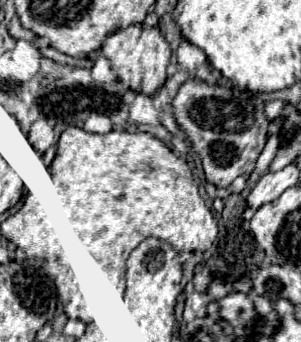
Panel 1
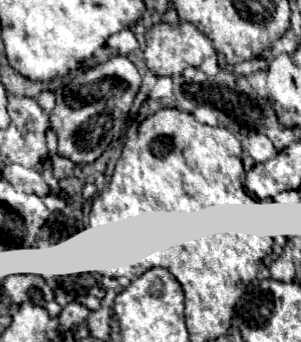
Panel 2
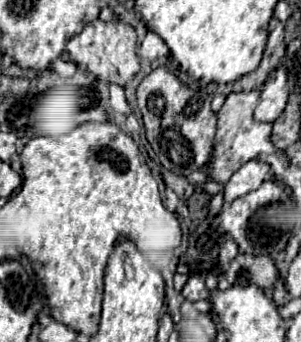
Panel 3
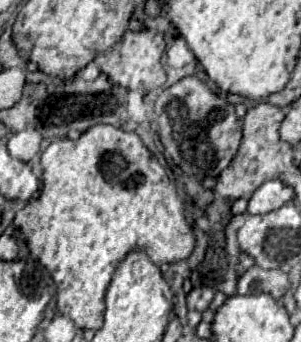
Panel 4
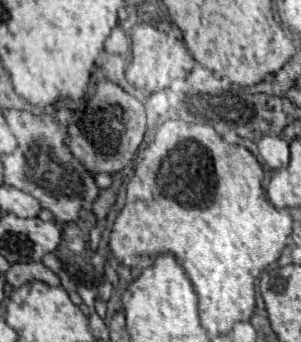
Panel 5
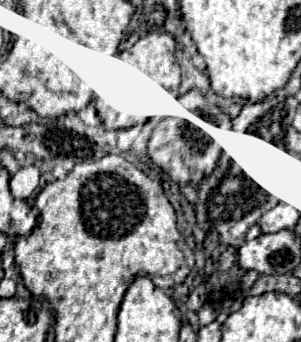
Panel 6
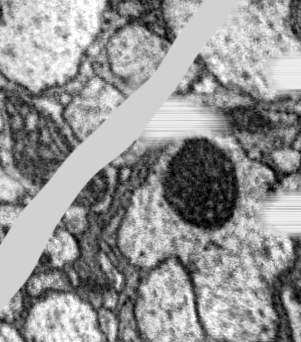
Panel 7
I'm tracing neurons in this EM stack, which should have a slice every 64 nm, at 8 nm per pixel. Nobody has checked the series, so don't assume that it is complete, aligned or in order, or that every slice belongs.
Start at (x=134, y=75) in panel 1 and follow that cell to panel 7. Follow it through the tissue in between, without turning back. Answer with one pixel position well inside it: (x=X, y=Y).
(x=140, y=57)

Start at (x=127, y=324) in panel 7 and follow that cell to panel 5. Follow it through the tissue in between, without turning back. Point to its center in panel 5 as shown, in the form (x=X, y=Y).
(x=119, y=334)

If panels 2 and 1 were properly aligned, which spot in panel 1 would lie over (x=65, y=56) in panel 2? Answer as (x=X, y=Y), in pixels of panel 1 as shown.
(x=248, y=74)

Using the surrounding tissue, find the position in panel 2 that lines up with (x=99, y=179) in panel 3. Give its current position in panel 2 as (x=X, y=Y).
(x=179, y=176)

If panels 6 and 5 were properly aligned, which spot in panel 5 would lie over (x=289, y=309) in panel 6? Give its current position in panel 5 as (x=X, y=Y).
(x=21, y=297)

